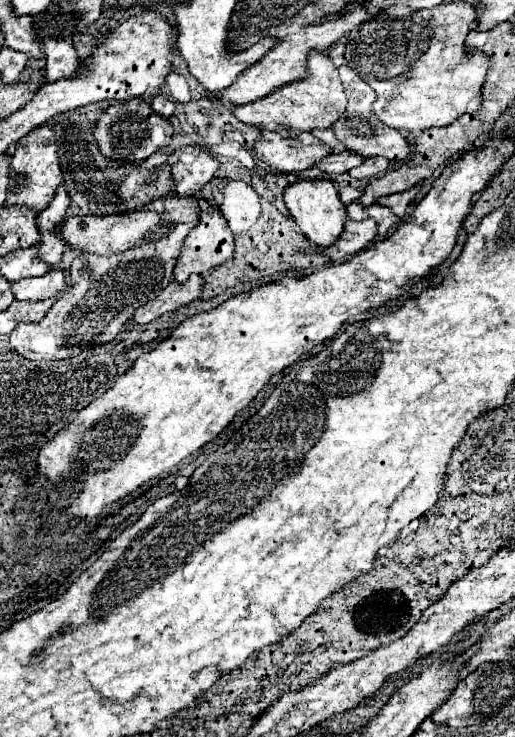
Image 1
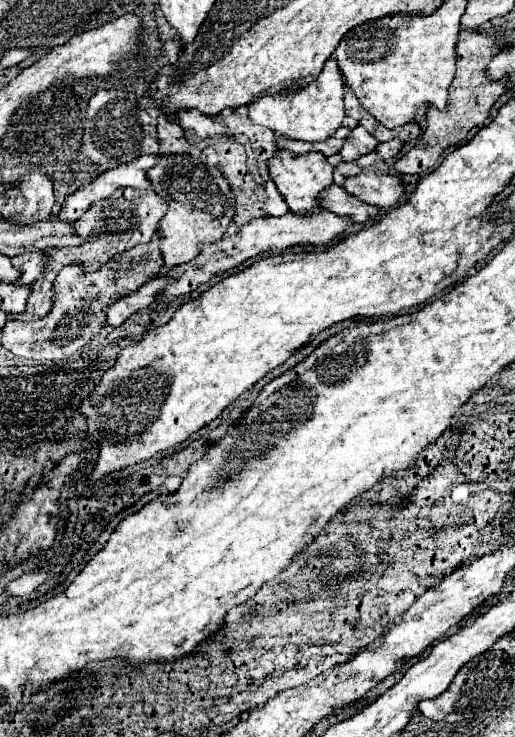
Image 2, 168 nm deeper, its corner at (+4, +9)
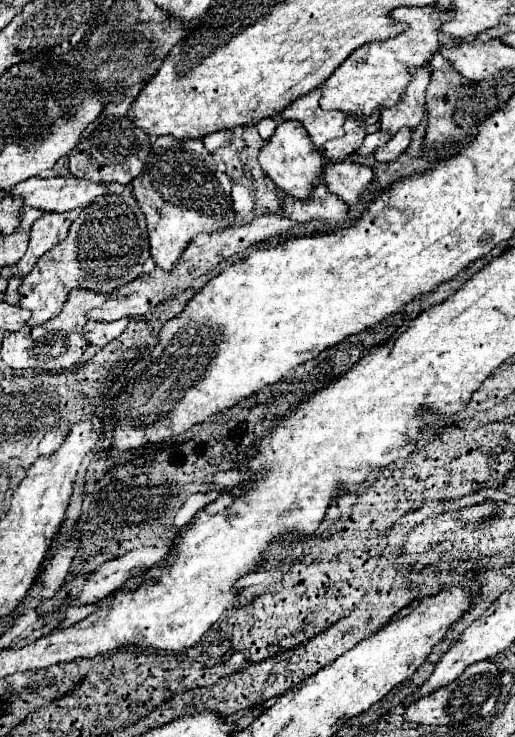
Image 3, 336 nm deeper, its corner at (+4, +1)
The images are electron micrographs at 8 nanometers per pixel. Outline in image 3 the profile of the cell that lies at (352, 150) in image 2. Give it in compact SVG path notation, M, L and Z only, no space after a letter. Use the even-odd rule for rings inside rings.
M376 131L376 133L370 133L370 135L366 135L366 139L364 139L364 143L362 143L362 147L356 151L358 155L372 155L378 147L382 147L384 143L388 143L388 135L386 135L386 131Z

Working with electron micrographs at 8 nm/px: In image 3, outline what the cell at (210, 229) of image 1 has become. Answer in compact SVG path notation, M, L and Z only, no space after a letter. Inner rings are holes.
M156 137L142 175L132 181L132 195L146 217L150 255L158 267L168 271L198 233L222 231L234 223L230 187L230 177L218 171L214 155L206 151L202 141Z

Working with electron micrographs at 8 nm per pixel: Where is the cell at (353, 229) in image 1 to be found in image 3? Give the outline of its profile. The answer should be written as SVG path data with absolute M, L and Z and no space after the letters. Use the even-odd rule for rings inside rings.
M274 213L274 215L254 217L250 223L240 225L240 227L226 227L226 231L220 231L214 235L196 235L190 241L190 247L186 247L186 251L182 253L182 259L178 259L178 263L174 263L174 267L170 271L162 271L160 267L156 267L154 271L144 273L138 279L122 285L120 289L110 293L110 299L106 299L106 303L102 303L102 307L96 307L88 313L88 321L106 321L108 323L108 321L116 321L122 317L144 315L144 313L148 313L148 309L156 307L164 299L172 299L176 293L182 293L184 289L188 289L196 277L210 273L210 269L216 263L220 263L222 259L234 257L234 255L242 253L244 249L248 249L250 245L268 241L268 239L276 237L278 233L292 231L294 225L296 225L296 221L290 221L290 219L282 217L280 213Z

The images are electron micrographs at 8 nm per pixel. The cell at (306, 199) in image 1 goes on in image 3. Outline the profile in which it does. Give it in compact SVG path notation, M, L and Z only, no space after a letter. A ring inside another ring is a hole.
M282 121L278 123L274 135L268 139L268 143L262 147L260 157L258 157L264 173L274 181L278 189L282 189L286 195L306 199L312 191L312 183L320 181L322 177L322 167L324 167L324 157L320 151L310 143L310 137L306 135L306 129L298 121Z

